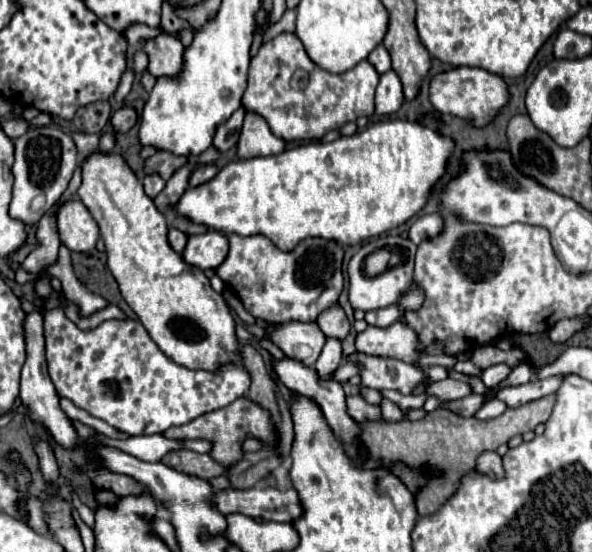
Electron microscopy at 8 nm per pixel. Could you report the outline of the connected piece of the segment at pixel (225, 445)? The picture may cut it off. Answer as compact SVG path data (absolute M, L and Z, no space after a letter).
M237 398L229 406L213 410L213 412L207 412L207 414L195 418L193 422L189 422L185 426L169 428L169 430L163 432L163 436L171 438L171 440L207 440L207 442L211 442L209 456L213 460L217 460L223 468L231 468L243 458L241 444L243 444L243 440L247 436L253 436L253 438L261 440L263 446L277 446L277 432L273 428L269 410L261 408L259 404L251 402L249 398Z

